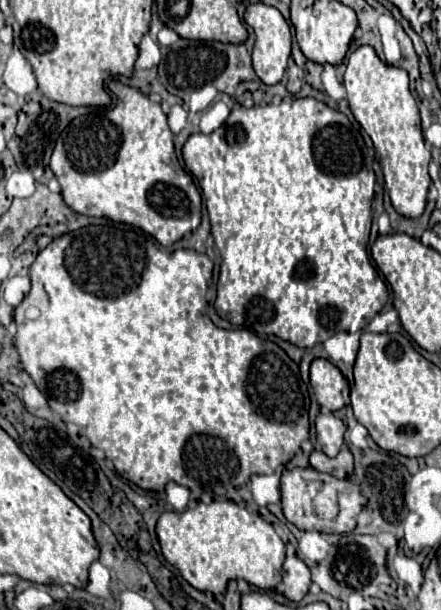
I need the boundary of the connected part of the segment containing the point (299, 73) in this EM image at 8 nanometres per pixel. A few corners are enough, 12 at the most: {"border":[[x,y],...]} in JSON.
{"border":[[290,63],[284,85],[290,93],[298,93],[304,85],[304,71]]}

